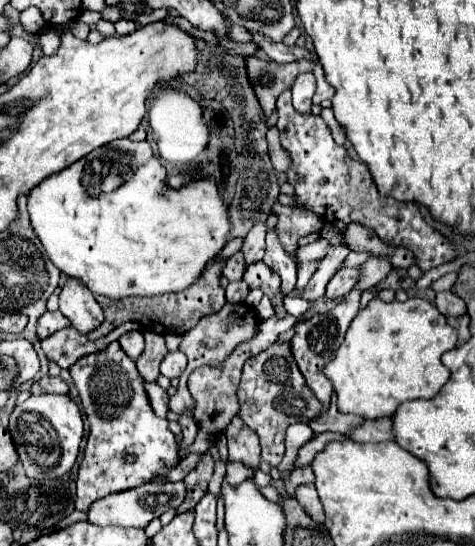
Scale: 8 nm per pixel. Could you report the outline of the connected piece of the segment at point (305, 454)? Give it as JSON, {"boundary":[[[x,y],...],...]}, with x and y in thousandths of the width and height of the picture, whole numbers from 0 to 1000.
{"boundary":[[[684,791],[665,797],[627,826],[621,855],[636,855],[638,852],[646,852],[646,848],[655,848],[663,833],[678,826],[691,810],[722,808],[728,804],[731,800],[726,797],[703,791]]]}

